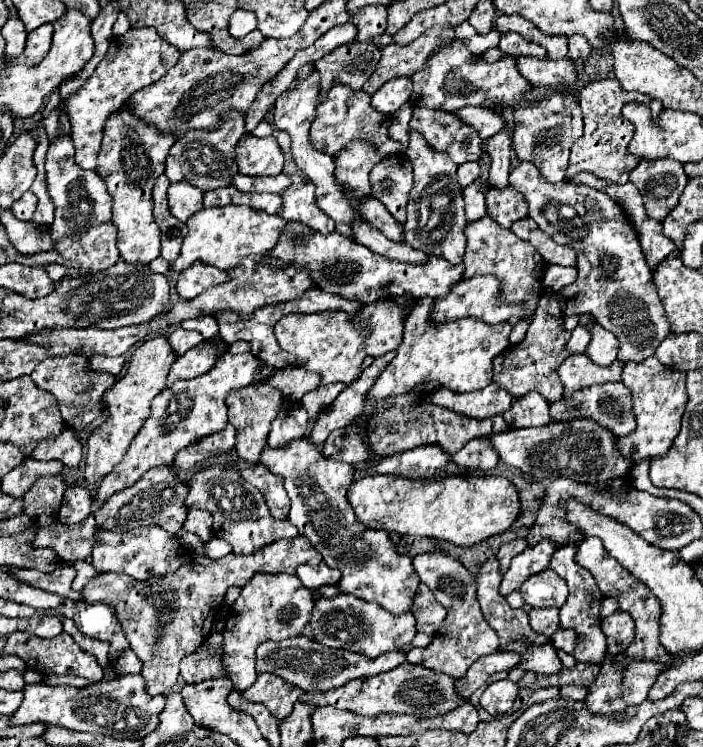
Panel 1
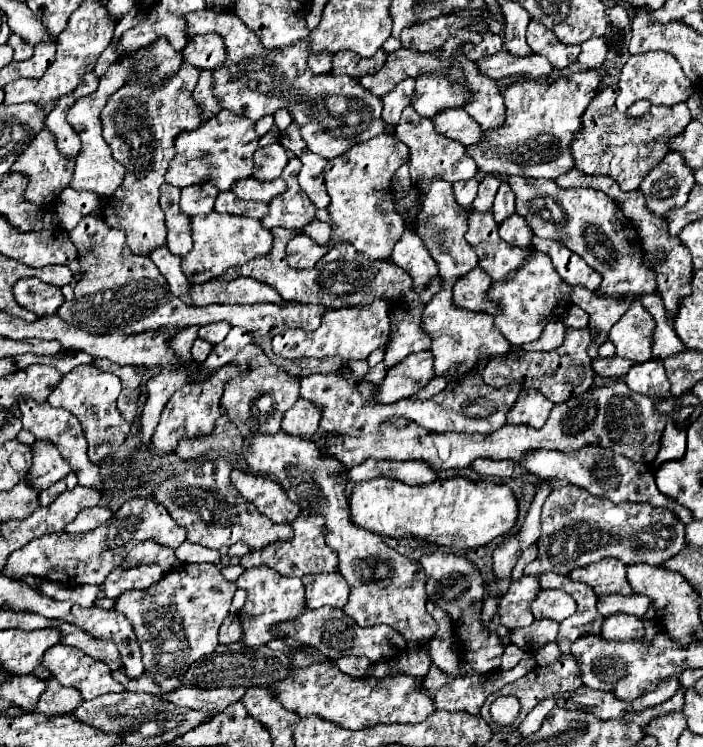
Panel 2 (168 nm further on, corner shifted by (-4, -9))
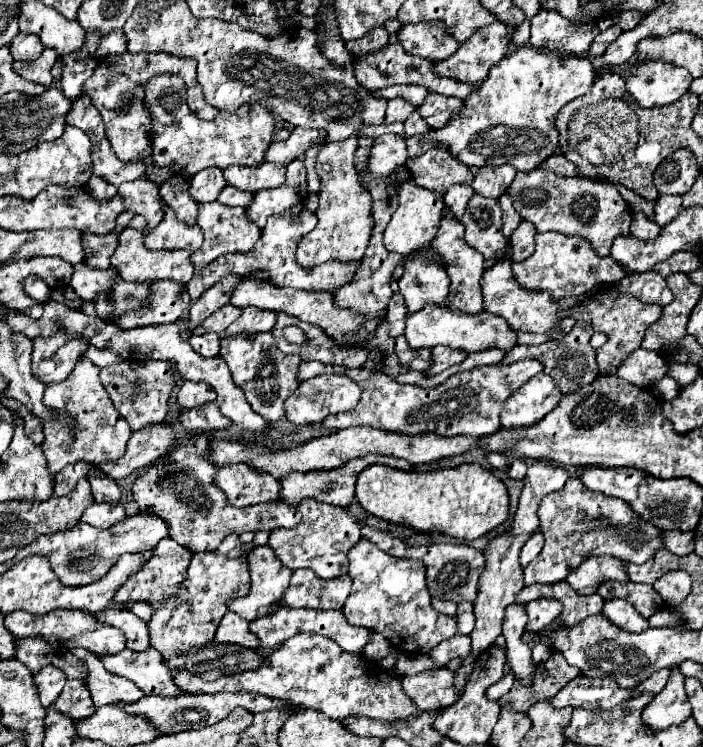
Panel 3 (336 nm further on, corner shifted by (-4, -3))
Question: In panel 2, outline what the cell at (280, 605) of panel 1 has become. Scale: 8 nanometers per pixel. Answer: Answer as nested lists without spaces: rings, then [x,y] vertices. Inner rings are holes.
[[[262,564],[250,570],[244,570],[244,574],[238,578],[238,588],[246,590],[246,604],[240,608],[238,618],[244,626],[244,642],[246,646],[264,646],[274,634],[274,626],[294,620],[298,612],[306,608],[306,598],[304,598],[304,586],[300,578],[288,578],[272,570],[270,566]]]

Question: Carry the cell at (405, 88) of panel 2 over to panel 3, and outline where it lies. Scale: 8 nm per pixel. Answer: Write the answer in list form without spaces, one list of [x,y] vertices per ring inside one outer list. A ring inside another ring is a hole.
[[[392,98],[388,102],[388,108],[386,108],[386,122],[404,122],[410,112],[412,112],[412,104],[406,104],[406,100],[400,100],[400,98]]]

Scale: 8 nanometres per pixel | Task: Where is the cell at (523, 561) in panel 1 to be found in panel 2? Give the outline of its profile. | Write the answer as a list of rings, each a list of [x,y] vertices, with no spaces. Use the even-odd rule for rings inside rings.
[[[522,576],[520,580],[514,580],[508,594],[502,596],[498,606],[500,624],[506,628],[530,626],[530,622],[534,622],[530,602],[536,598],[538,592],[538,576]]]

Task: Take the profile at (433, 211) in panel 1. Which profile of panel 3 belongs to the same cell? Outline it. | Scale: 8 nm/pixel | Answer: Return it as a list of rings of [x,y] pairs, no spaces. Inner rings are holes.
[[[448,206],[442,208],[442,224],[438,228],[438,234],[434,236],[434,240],[430,242],[430,248],[442,256],[442,260],[446,260],[446,272],[450,276],[450,292],[446,298],[446,306],[450,310],[460,310],[466,314],[480,314],[484,312],[482,306],[482,294],[480,294],[480,276],[484,272],[484,258],[478,250],[474,250],[472,246],[466,244],[464,240],[464,226],[460,224],[460,220],[454,220],[454,214],[450,212]]]

